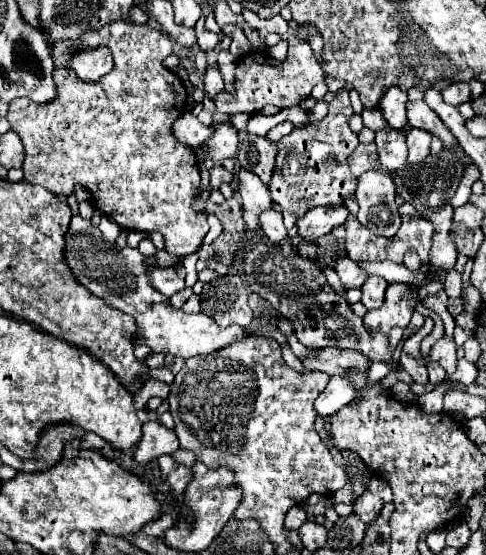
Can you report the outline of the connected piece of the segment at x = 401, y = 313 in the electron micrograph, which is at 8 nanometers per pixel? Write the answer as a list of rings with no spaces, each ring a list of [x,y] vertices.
[[[389,284],[383,306],[363,316],[365,330],[369,330],[369,334],[389,334],[395,326],[407,328],[417,302],[415,298],[401,298],[405,294],[411,294],[409,284]]]

